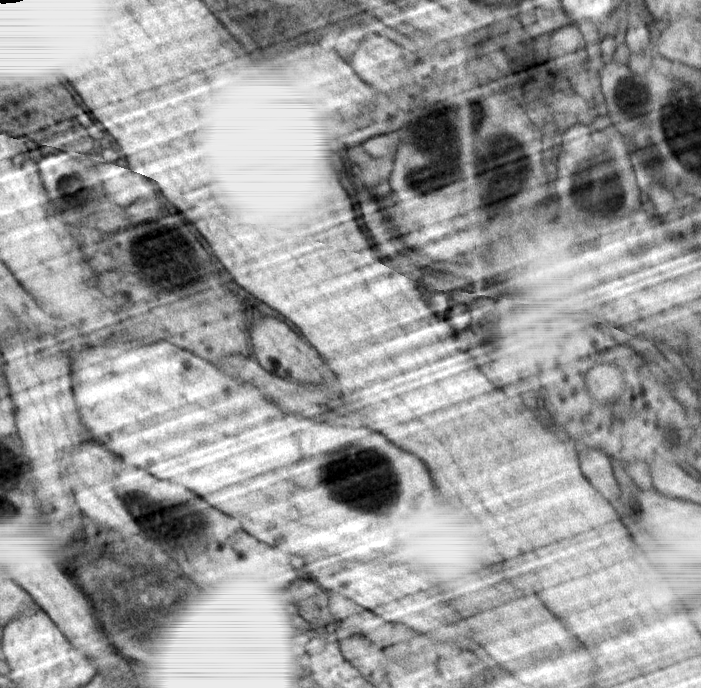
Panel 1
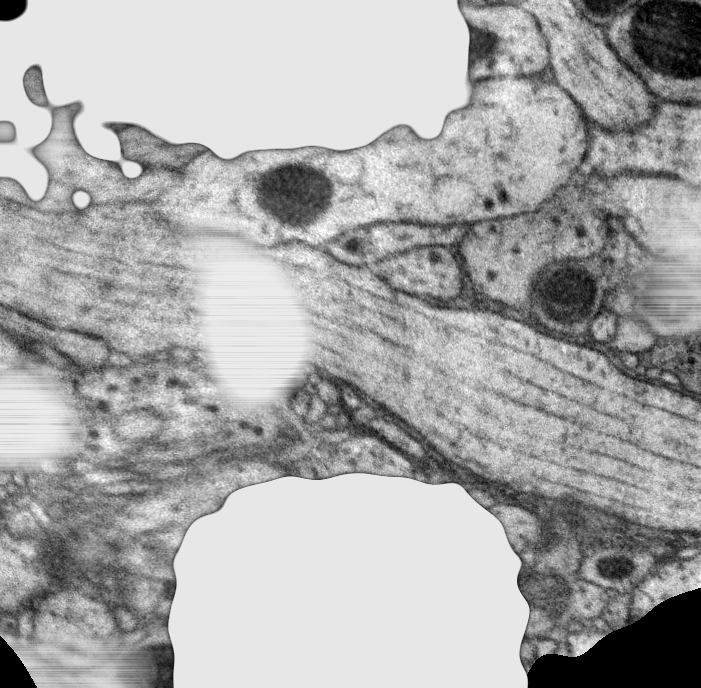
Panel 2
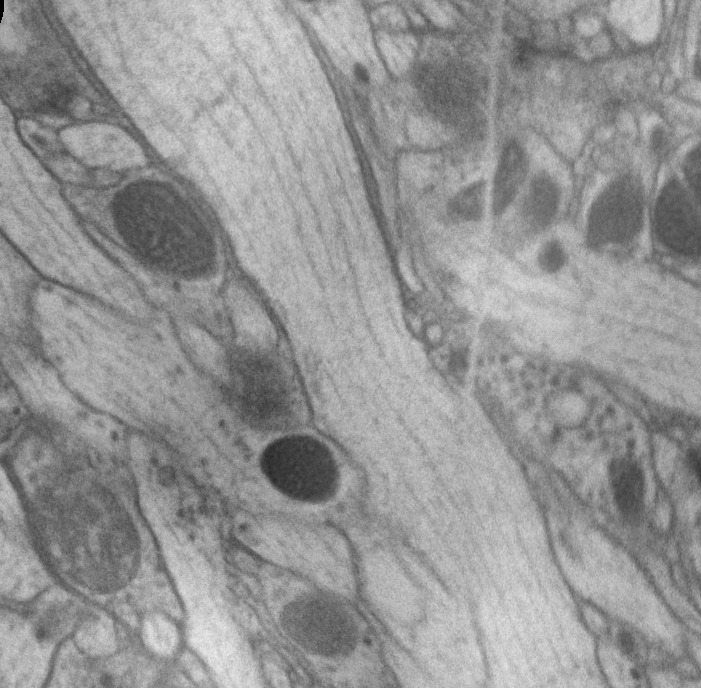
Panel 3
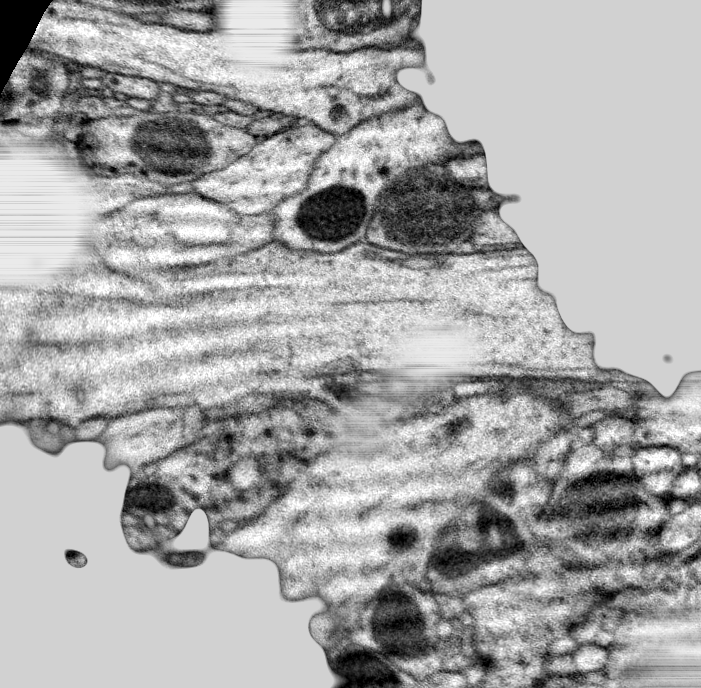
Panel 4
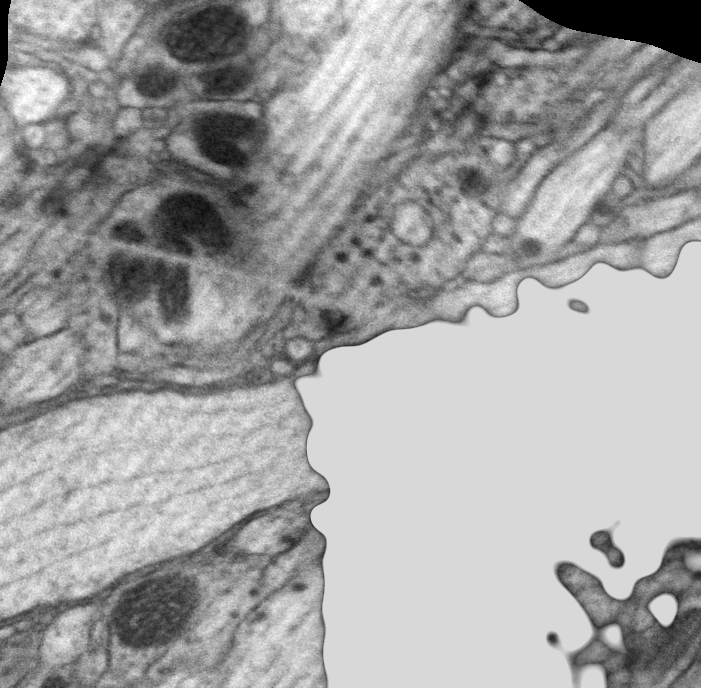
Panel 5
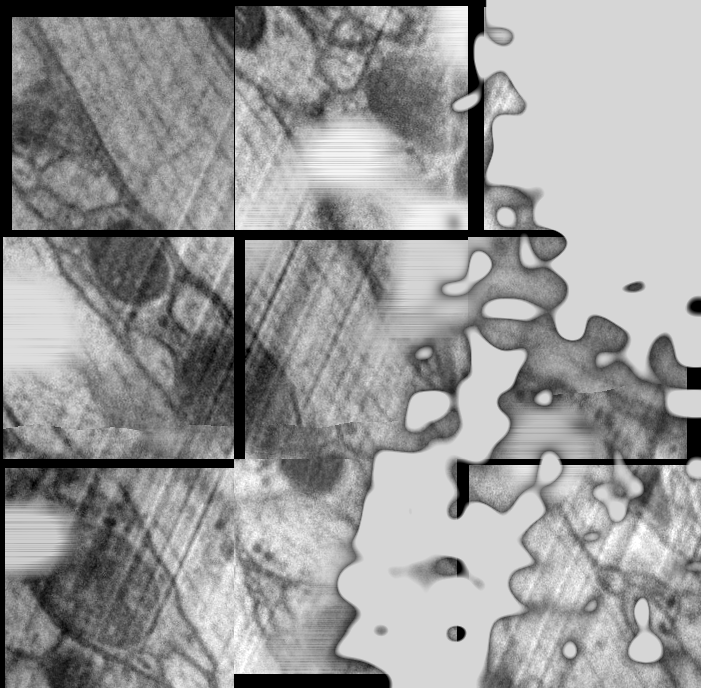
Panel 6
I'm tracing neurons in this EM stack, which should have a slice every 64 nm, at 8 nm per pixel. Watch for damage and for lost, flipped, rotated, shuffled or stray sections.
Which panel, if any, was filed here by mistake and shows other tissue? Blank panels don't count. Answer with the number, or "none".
none

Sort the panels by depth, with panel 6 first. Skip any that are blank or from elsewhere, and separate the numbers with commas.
6, 4, 3, 5, 1, 2

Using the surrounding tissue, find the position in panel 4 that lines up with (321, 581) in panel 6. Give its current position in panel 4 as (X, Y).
(239, 163)

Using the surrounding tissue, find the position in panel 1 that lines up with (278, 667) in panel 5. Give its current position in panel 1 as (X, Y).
(141, 396)

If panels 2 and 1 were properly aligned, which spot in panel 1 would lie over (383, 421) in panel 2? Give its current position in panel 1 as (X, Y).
(391, 258)

